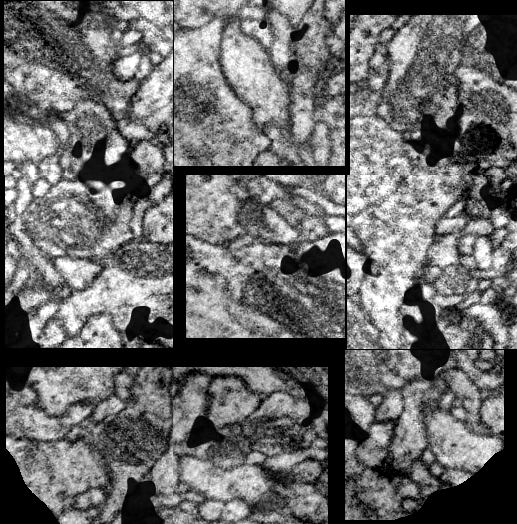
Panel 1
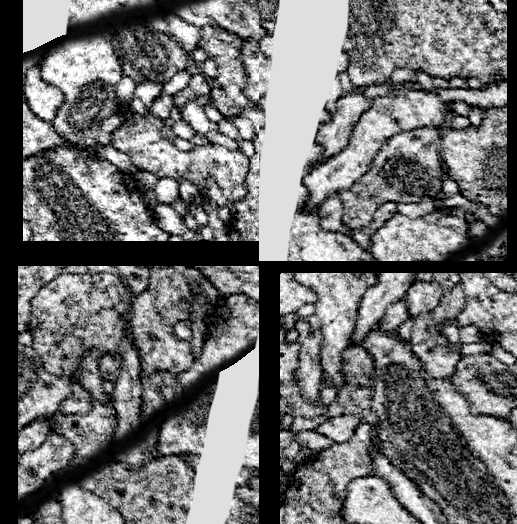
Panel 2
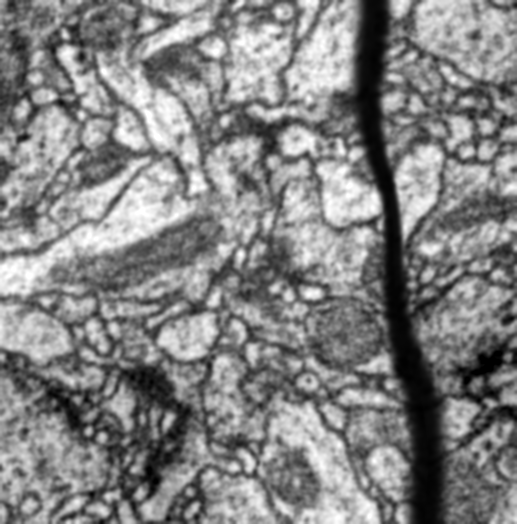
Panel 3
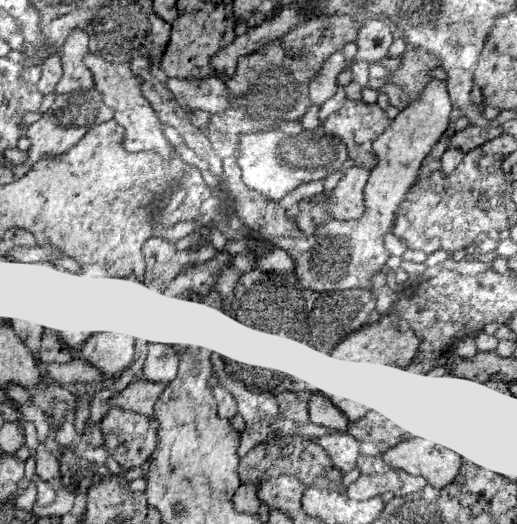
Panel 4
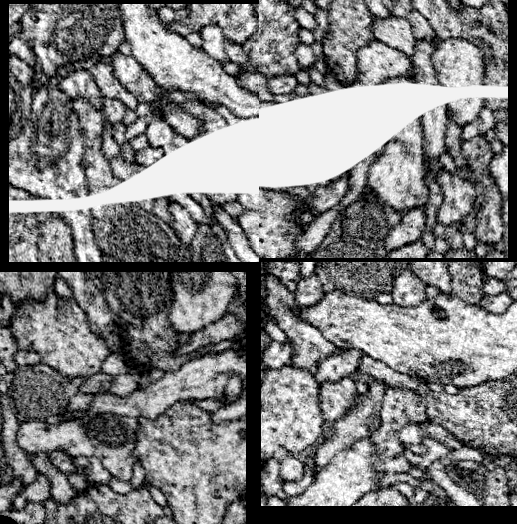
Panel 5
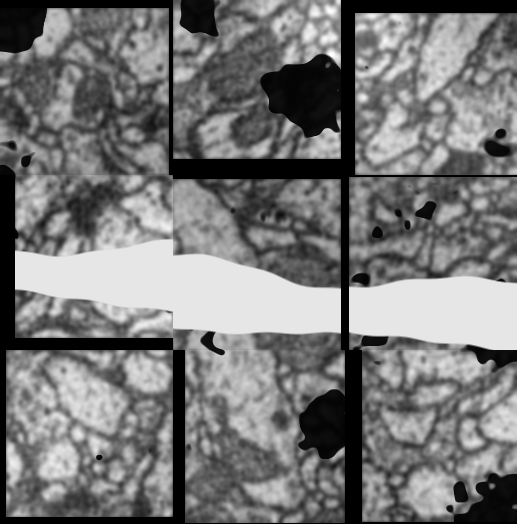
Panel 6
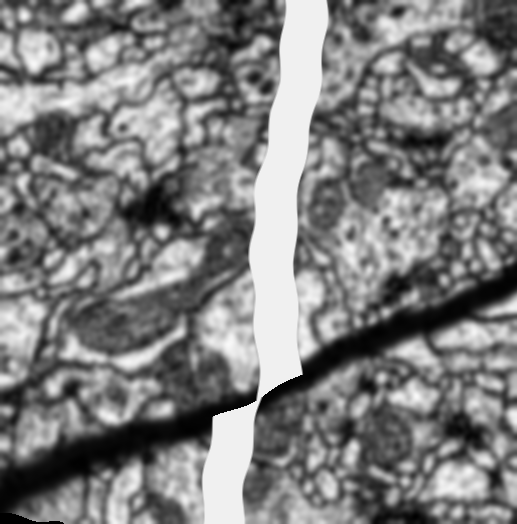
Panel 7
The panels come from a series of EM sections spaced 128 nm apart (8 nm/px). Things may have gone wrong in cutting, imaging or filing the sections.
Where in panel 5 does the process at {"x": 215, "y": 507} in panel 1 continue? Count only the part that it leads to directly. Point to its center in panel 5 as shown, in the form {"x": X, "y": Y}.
{"x": 35, "y": 513}

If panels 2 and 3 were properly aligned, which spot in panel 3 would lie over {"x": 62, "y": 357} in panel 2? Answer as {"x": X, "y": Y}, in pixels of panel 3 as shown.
{"x": 289, "y": 419}

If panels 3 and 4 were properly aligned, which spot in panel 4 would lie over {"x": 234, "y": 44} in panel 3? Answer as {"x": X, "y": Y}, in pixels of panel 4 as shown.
{"x": 190, "y": 11}

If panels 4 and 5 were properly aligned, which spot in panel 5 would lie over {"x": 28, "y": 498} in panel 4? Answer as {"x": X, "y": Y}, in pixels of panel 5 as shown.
{"x": 459, "y": 489}

